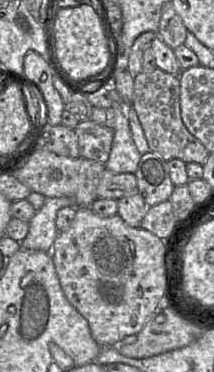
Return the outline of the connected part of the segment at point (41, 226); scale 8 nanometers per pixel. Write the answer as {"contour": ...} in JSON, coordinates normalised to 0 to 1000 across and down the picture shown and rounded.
{"contour":[[[154,513],[126,538],[159,556],[168,573],[136,594],[136,624],[93,653],[98,664],[238,677],[276,626],[257,602],[266,570],[294,556],[341,554],[341,543],[313,530],[210,530]]]}

